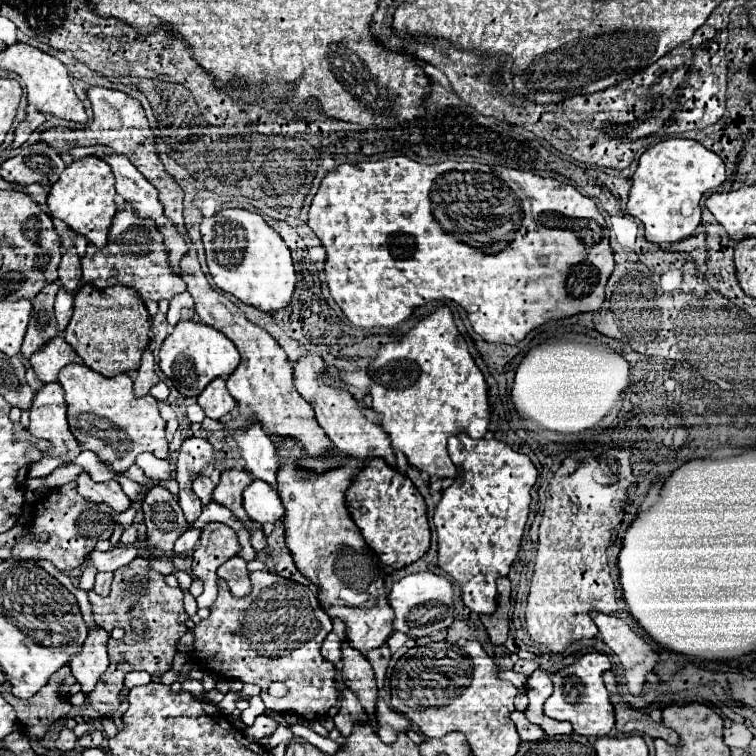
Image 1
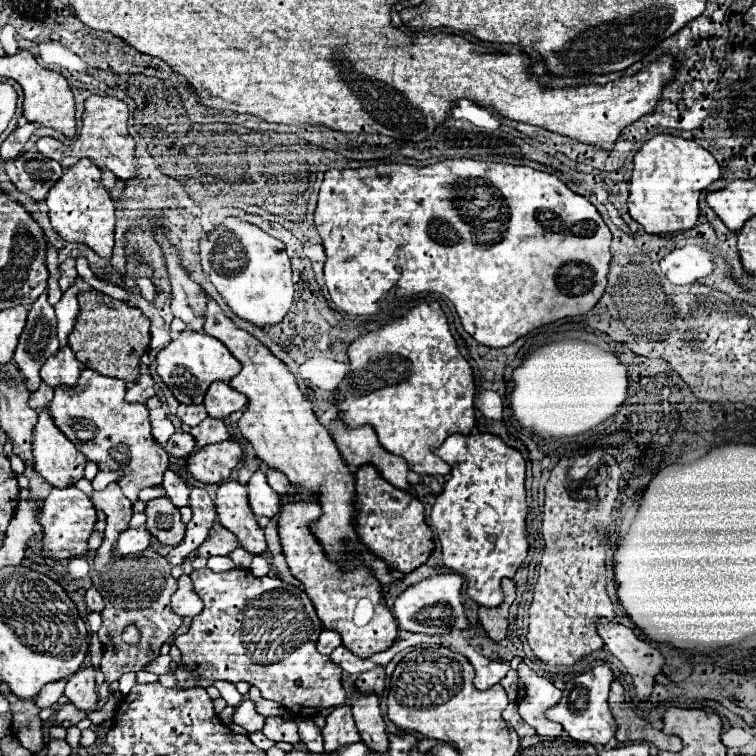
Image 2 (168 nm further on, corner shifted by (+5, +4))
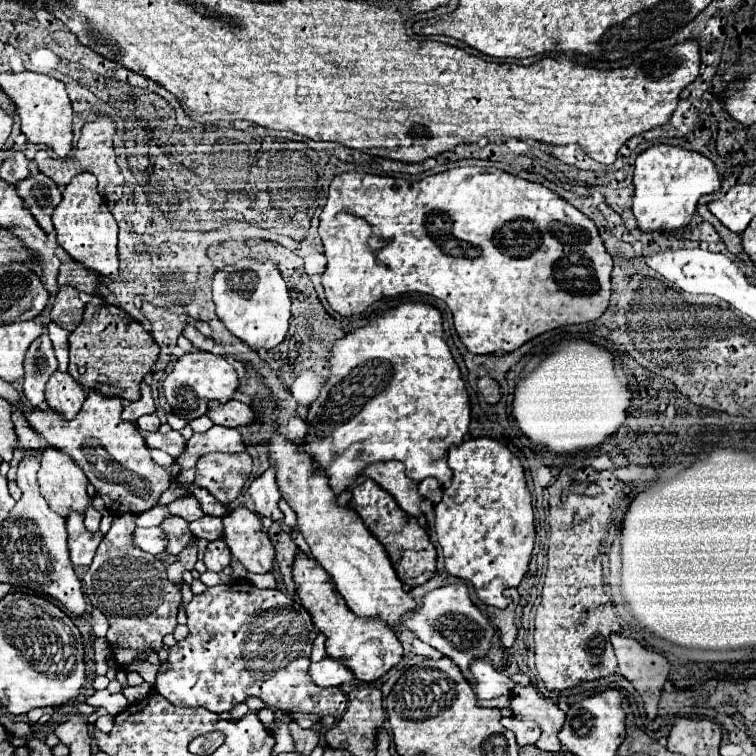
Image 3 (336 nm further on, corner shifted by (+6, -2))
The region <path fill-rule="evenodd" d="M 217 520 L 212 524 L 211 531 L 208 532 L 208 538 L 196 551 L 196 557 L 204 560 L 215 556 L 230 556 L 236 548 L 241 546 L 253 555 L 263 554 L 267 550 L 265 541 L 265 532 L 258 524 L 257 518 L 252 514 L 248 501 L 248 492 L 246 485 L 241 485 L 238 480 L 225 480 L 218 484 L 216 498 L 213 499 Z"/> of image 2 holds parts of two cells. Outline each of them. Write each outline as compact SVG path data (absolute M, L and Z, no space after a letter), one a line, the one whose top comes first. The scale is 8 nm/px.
M234 479L221 482L213 502L218 522L236 535L243 549L254 556L267 550L265 532L250 510L246 485Z
M215 520L211 531L208 532L208 538L198 547L195 556L204 560L215 556L230 556L239 546L240 542L236 535L228 531L218 520Z

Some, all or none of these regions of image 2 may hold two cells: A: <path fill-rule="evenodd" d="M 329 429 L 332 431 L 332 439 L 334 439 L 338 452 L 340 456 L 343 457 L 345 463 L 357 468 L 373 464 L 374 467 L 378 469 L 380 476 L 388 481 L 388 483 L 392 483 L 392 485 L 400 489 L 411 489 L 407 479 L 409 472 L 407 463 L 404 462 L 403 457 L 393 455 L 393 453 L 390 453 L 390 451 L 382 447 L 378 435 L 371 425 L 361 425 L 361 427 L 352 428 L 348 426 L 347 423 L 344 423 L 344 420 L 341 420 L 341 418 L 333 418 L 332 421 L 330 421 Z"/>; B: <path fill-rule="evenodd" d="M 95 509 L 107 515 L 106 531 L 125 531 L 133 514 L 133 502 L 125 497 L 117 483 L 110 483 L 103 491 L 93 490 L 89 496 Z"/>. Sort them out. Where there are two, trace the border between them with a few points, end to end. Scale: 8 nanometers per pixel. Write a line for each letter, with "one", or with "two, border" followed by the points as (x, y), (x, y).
A: one
B: one

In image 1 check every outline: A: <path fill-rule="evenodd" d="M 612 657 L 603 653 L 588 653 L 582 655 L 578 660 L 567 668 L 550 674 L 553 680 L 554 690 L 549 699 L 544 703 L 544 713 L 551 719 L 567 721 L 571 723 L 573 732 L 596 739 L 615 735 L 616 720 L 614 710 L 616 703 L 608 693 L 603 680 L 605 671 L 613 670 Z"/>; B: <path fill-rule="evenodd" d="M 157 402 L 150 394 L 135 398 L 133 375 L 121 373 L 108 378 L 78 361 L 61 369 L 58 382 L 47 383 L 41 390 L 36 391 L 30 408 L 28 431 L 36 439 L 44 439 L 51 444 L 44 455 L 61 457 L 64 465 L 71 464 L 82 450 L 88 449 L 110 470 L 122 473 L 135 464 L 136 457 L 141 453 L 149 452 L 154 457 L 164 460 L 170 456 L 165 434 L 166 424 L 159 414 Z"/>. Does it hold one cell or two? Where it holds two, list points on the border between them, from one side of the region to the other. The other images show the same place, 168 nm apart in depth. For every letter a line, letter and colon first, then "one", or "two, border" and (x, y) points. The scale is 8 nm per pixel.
A: one
B: two, border (58, 381), (63, 392), (67, 426), (82, 449)

